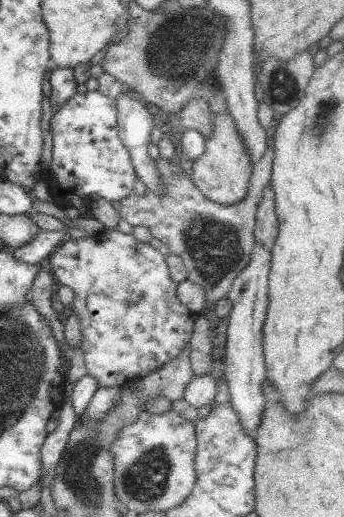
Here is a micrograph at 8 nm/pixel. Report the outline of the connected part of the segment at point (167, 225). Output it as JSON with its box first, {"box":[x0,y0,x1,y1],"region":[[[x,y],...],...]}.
{"box":[118,146,274,312],"region":[[[270,146],[252,167],[246,196],[231,205],[221,205],[205,197],[178,162],[167,158],[154,161],[164,183],[162,194],[147,190],[144,195],[133,193],[120,201],[118,212],[122,219],[133,227],[148,227],[152,237],[161,241],[166,252],[180,256],[188,279],[204,289],[206,312],[215,312],[216,302],[227,295],[233,280],[251,261],[256,213],[271,179],[273,158],[274,147]]]}

